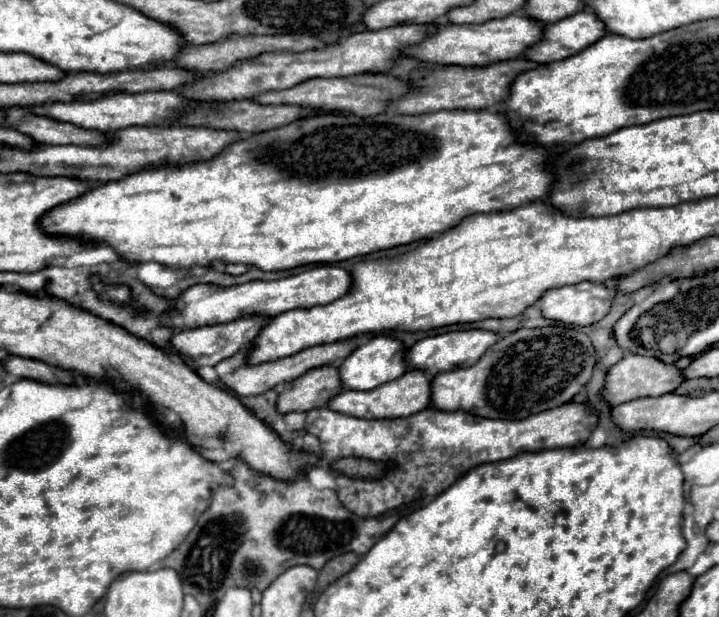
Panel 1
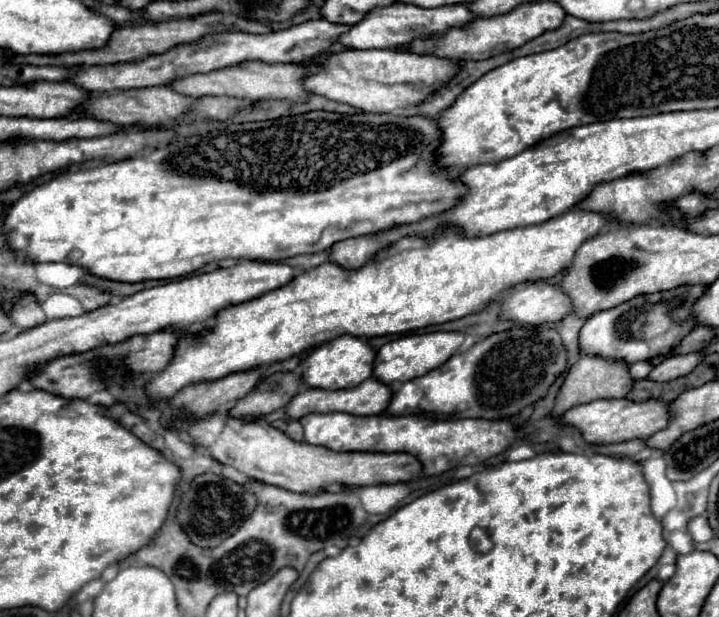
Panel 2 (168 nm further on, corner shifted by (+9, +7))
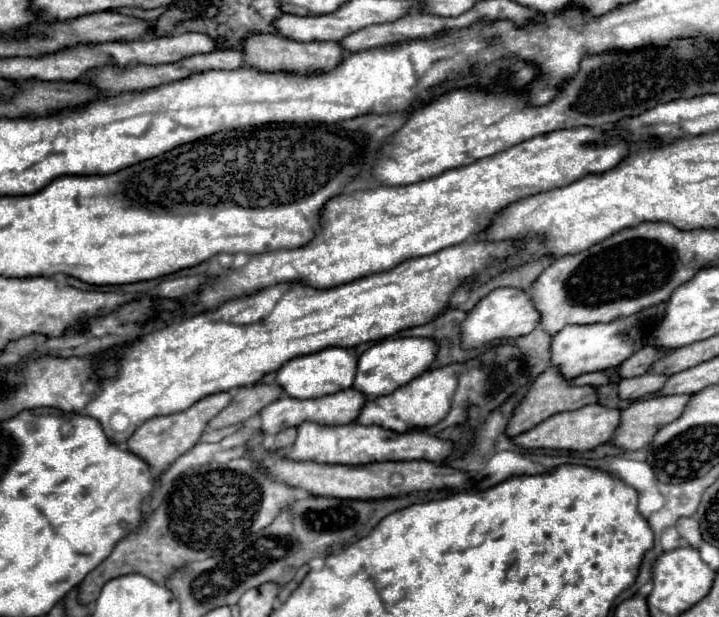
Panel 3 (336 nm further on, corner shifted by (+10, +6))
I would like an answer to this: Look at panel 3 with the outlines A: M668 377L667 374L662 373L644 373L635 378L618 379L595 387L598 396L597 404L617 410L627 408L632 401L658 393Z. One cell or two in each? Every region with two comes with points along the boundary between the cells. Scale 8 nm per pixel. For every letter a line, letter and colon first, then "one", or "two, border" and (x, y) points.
A: two, border (616, 381), (617, 395), (621, 399), (631, 401)

